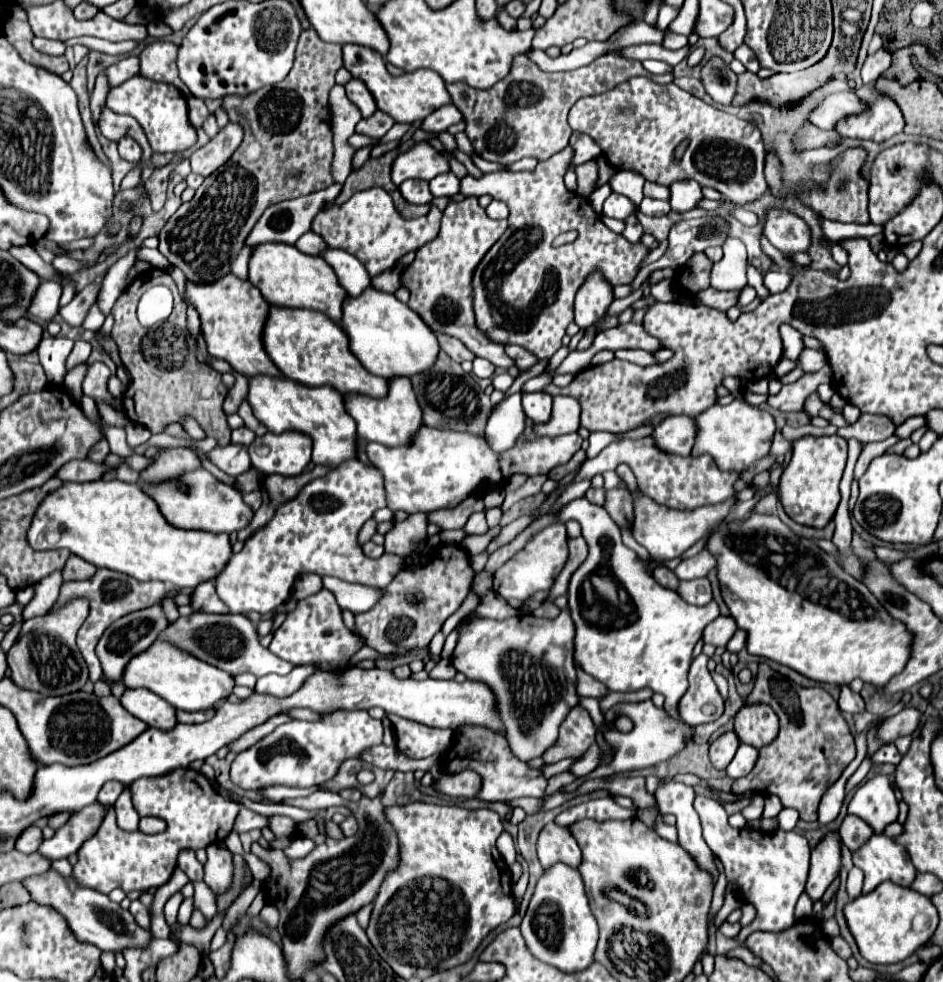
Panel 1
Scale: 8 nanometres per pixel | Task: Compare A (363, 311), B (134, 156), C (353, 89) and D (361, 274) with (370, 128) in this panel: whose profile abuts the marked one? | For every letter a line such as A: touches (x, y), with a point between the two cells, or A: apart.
A: apart
B: apart
C: touches (370, 116)
D: apart

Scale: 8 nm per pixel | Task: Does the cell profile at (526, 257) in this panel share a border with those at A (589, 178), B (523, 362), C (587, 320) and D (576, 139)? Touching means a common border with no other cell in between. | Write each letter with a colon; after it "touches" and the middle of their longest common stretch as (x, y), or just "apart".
A: touches (581, 195)
B: touches (525, 348)
C: touches (583, 283)
D: touches (572, 155)

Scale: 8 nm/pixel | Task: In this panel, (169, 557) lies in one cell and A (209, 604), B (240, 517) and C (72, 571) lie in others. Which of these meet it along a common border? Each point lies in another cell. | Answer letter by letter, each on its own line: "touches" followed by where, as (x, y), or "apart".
A: touches (202, 582)
B: touches (170, 523)
C: touches (84, 559)

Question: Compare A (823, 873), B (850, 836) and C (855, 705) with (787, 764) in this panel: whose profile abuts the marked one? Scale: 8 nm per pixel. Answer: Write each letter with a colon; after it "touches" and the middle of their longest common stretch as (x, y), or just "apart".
A: apart
B: apart
C: touches (839, 707)

